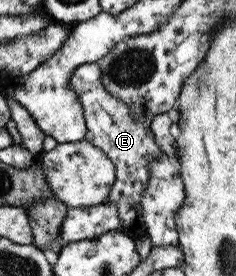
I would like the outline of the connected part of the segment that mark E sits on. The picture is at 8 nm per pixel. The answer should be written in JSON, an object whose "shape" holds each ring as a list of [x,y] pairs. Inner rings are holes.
{"shape":[[[97,63],[83,64],[72,73],[70,84],[84,110],[88,139],[98,147],[107,157],[111,158],[115,166],[115,181],[104,203],[118,206],[118,216],[122,221],[121,233],[131,239],[145,237],[146,225],[143,221],[142,197],[147,189],[150,178],[150,163],[160,153],[152,130],[143,122],[131,115],[131,110],[119,99],[115,99],[101,81],[101,70]]]}

